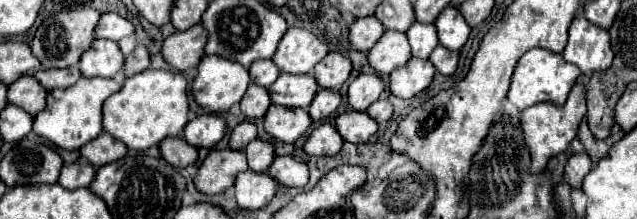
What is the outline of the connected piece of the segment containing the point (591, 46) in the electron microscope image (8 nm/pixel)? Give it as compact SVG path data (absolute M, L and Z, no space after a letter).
M577 16L569 28L569 42L563 50L563 58L575 64L583 74L607 70L613 60L609 32L591 26L587 18Z

